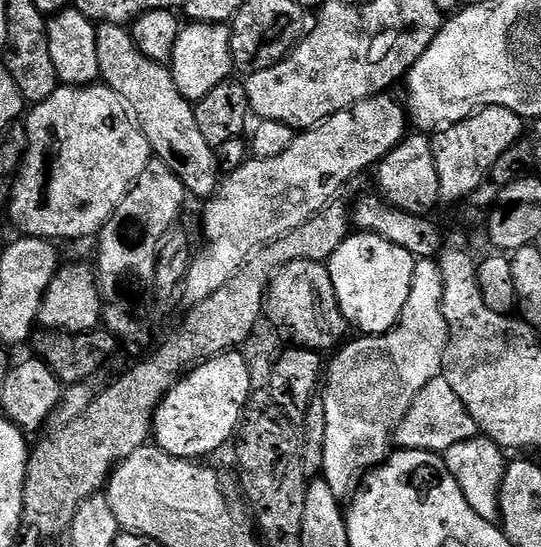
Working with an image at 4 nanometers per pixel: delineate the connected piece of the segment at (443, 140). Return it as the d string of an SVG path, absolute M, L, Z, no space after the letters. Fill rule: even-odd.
M490 106L477 110L470 118L447 125L431 137L434 162L438 166L438 186L441 201L463 202L484 180L494 162L510 150L525 135L525 121L514 110L502 106Z

